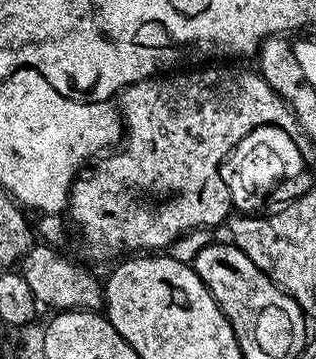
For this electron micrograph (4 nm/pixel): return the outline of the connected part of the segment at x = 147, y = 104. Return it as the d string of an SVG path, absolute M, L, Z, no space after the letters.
M203 66L198 70L179 70L174 74L160 74L149 80L142 80L136 84L128 84L118 97L117 104L121 109L121 119L125 129L125 139L122 141L123 149L120 152L112 151L110 154L103 154L98 157L90 166L84 167L76 175L71 186L71 199L69 201L69 220L80 232L79 244L83 252L91 260L111 260L122 257L124 254L155 254L160 250L170 249L171 245L184 234L194 233L196 230L207 230L203 228L215 228L219 223L226 221L232 215L233 207L229 190L222 181L219 168L223 160L234 150L239 142L250 131L258 127L271 125L281 127L285 131L294 133L297 125L291 107L277 95L265 82L258 71L246 72L243 68L211 68L215 66Z

